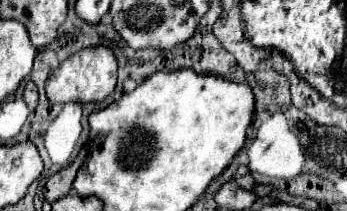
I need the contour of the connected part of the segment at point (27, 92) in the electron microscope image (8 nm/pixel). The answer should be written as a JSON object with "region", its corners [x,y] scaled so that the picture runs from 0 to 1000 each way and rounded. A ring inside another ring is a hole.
{"region":[[[81,384],[81,393],[75,393],[69,441],[63,441],[63,469],[75,479],[75,498],[81,498],[81,517],[86,517],[86,526],[98,526],[98,517],[104,517],[104,488],[110,488],[110,422],[104,422],[104,403],[98,403],[92,384]]]}

